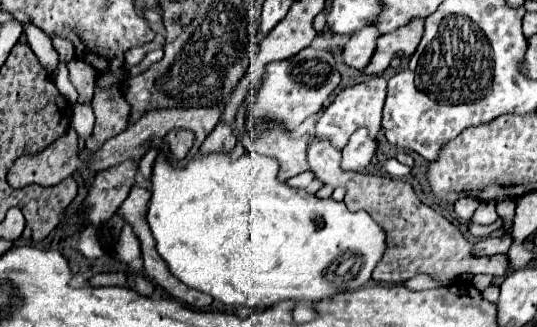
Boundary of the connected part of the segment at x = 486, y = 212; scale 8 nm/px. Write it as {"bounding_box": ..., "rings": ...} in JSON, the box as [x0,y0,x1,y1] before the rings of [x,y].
{"bounding_box":[471,202,497,224],"rings":[[[479,202],[477,210],[471,216],[471,222],[475,224],[493,224],[497,218],[497,210],[495,210],[495,202]]]}

